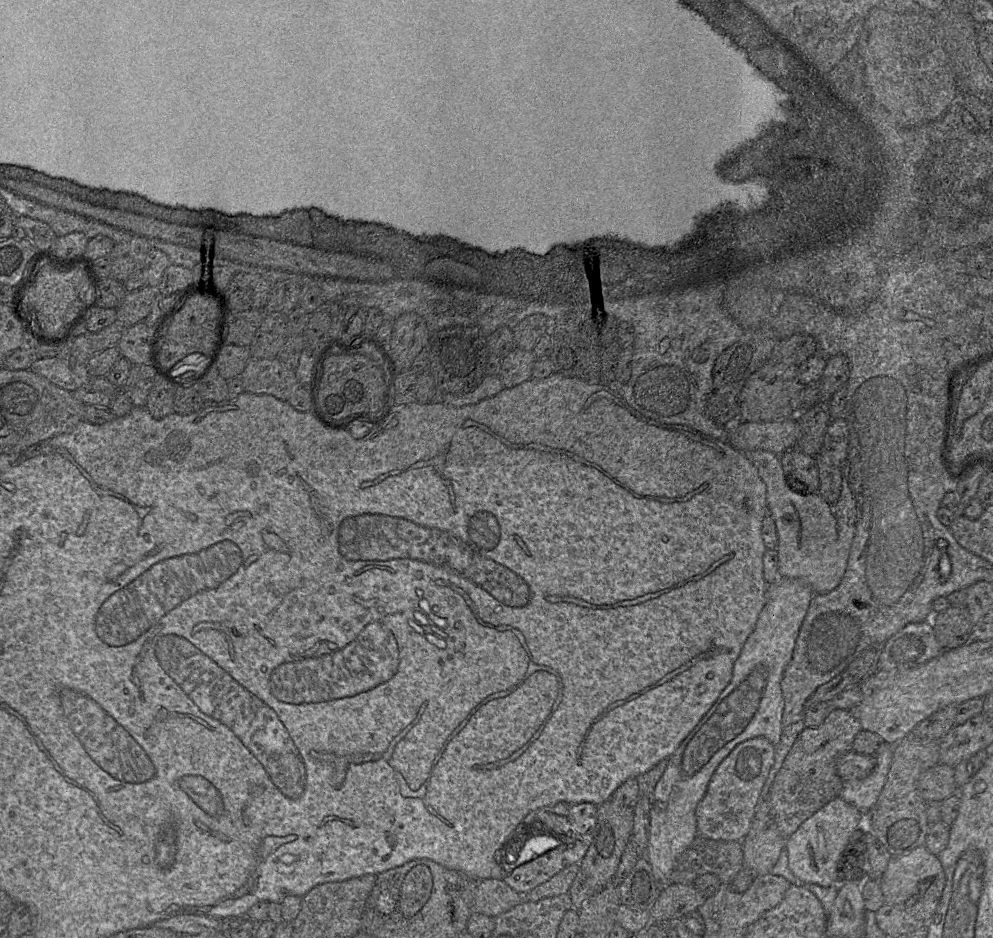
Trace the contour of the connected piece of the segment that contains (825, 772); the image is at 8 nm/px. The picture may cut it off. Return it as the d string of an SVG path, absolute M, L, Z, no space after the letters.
M830 709L824 721L816 727L805 727L797 736L785 756L770 788L770 809L780 834L787 838L817 810L839 795L843 781L836 770L840 756L852 750L855 735L861 730L851 710Z

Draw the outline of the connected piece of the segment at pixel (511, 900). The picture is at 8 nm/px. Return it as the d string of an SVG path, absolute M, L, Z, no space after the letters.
M501 879L478 881L472 913L495 918L524 901L524 895L513 890Z

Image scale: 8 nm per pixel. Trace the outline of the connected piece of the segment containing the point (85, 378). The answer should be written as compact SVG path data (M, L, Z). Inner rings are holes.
M57 357L36 359L30 370L70 392L82 387L92 378L97 378L89 375L87 363L85 366L70 366Z

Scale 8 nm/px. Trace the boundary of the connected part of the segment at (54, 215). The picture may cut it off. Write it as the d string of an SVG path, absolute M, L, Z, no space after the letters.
M40 206L38 220L50 228L54 237L62 237L73 232L90 233L91 225L98 223L74 213L53 211L42 206Z

